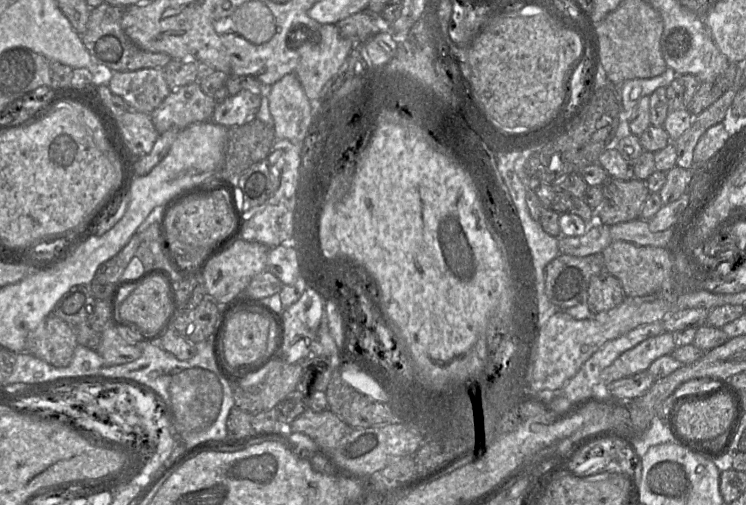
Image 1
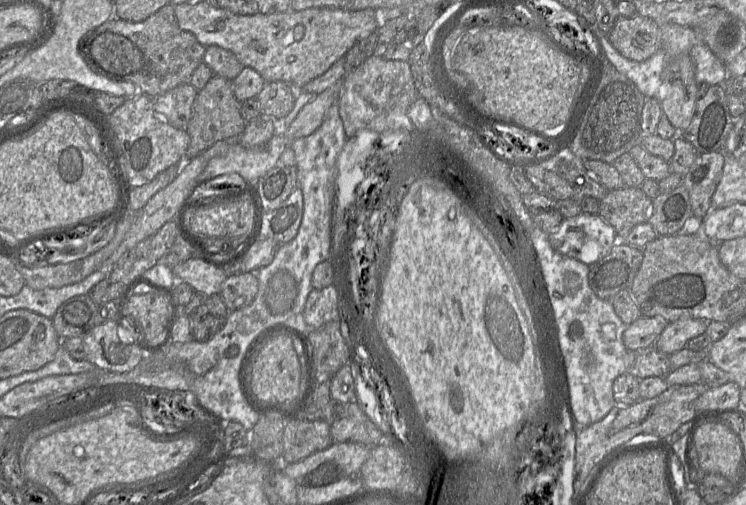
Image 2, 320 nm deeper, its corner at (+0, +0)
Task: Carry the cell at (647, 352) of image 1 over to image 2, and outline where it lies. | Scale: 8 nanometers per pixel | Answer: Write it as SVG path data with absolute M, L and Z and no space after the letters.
M699 318L679 319L669 322L654 346L662 353L671 355L686 347L687 342L705 333L710 321Z

